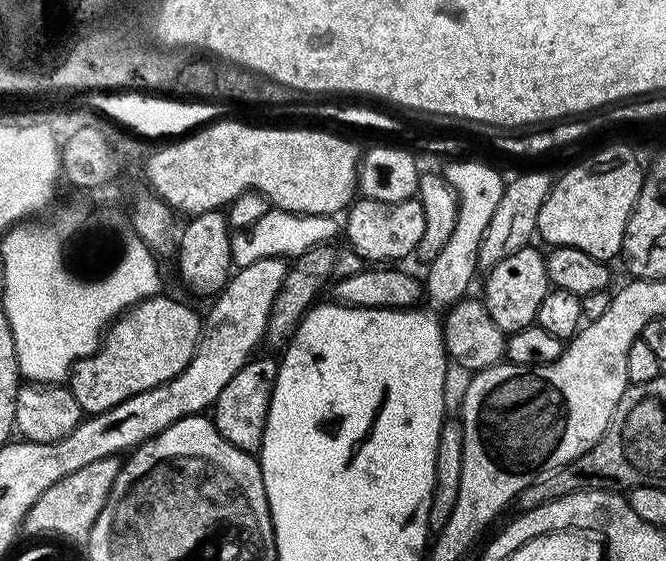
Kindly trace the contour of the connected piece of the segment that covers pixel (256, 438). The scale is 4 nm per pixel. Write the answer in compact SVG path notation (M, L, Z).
M264 356L261 360L249 359L247 364L226 382L222 394L218 394L214 405L214 423L218 434L226 438L238 450L259 453L260 443L264 441L264 431L268 421L268 411L272 401L272 391L276 385L278 375L278 364L275 359Z

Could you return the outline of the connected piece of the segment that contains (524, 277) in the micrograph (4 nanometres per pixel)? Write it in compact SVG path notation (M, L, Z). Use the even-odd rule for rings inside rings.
M529 246L510 254L510 258L502 258L502 262L487 269L482 303L490 318L494 318L494 326L504 333L511 334L536 323L538 306L542 306L542 298L546 298L550 290L544 258L543 251Z

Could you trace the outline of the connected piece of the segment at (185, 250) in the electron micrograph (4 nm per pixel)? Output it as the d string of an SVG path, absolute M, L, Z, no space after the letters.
M223 211L203 212L191 217L189 224L184 229L179 229L178 239L174 244L174 261L176 268L180 271L180 280L196 296L215 297L228 285L228 279L232 277L234 265L232 262L232 241L234 239L233 229L228 226L227 215Z

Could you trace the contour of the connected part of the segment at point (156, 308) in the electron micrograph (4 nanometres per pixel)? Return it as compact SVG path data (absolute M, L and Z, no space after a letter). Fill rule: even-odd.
M164 295L141 300L136 307L117 316L95 354L72 365L66 384L72 389L74 398L78 398L78 406L82 406L85 414L105 412L118 406L118 402L126 402L126 398L134 398L134 394L170 382L186 370L196 355L202 327L201 313Z

